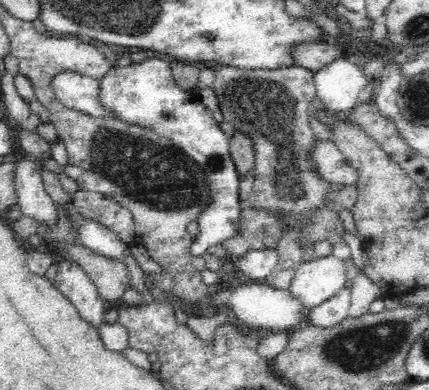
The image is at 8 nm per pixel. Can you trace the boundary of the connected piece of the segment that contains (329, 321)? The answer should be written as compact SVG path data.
M341 289L338 295L331 297L322 305L307 309L309 325L313 324L324 329L338 325L349 317L351 303L350 289Z

